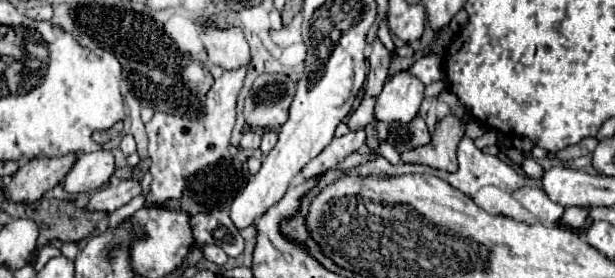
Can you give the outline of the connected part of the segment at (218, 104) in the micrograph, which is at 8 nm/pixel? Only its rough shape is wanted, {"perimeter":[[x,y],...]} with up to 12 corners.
{"perimeter":[[247,69],[225,71],[201,117],[145,125],[151,193],[181,199],[203,165],[228,158]]}

